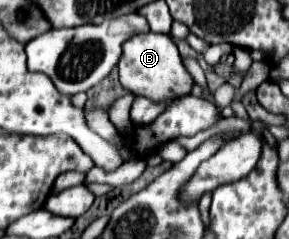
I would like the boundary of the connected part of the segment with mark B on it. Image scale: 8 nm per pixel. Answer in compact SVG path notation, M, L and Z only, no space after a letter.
M154 31L136 33L124 43L124 51L118 61L118 71L120 71L120 83L128 91L148 97L152 101L164 101L188 95L194 85L194 79L186 71L176 43L168 35Z

